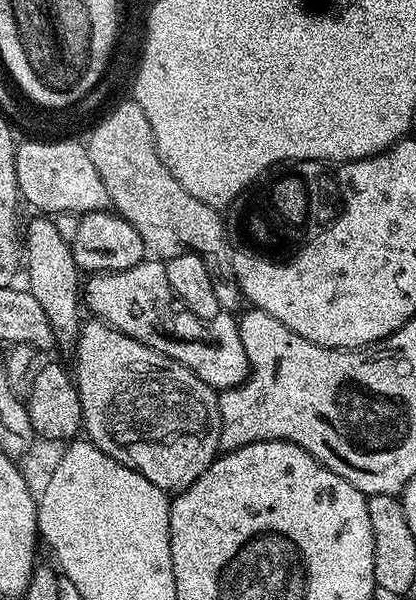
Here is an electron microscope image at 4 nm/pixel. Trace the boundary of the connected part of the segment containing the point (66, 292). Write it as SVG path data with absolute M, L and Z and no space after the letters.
M36 214L28 224L28 237L22 240L22 256L26 264L28 260L27 291L32 292L42 305L42 310L46 310L46 318L54 330L57 345L61 349L75 349L82 327L82 273L74 262L70 241L58 234L58 226L54 226L51 218Z

